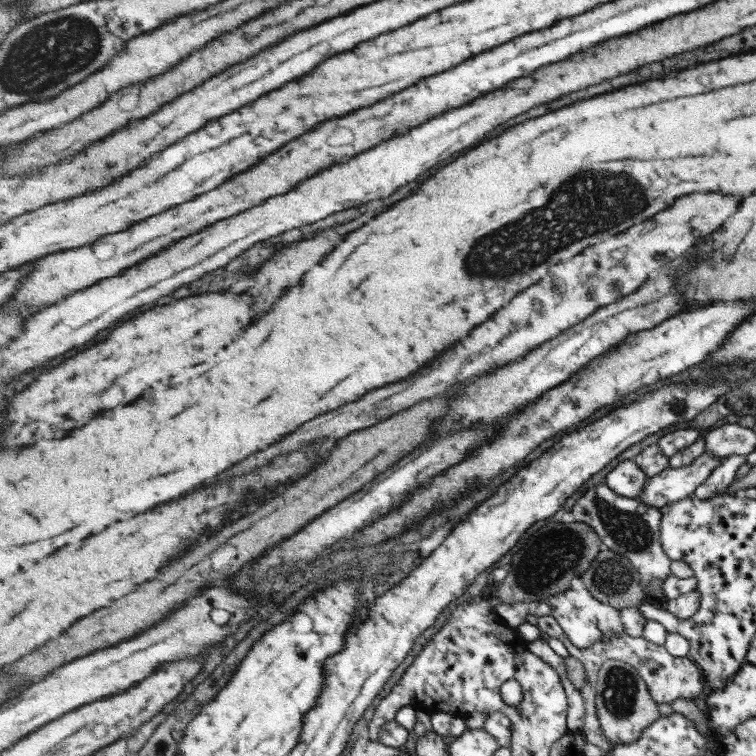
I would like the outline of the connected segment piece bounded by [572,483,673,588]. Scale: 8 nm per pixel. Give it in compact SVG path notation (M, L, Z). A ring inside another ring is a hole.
M602 483L584 493L572 509L572 516L575 521L592 526L606 548L615 550L632 561L633 567L641 574L640 582L644 588L649 588L651 582L657 580L663 584L669 576L672 576L673 560L665 553L664 544L661 543L663 515L659 509L635 498L620 496L606 483Z

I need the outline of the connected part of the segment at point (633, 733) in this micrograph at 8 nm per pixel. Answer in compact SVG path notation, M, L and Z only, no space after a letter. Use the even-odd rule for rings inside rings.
M608 660L598 676L596 694L598 716L605 735L615 744L632 743L641 738L649 726L661 719L659 704L651 698L651 692L639 672L622 660Z

